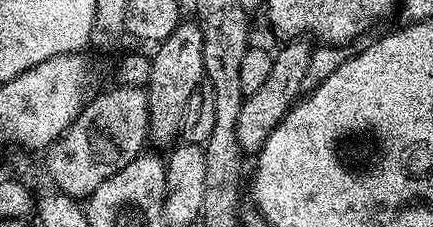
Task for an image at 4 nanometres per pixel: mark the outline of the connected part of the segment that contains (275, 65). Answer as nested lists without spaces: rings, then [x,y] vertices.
[[[289,40],[281,51],[273,54],[271,76],[259,88],[259,92],[248,95],[242,101],[237,117],[237,145],[242,151],[256,151],[266,136],[281,122],[282,115],[289,109],[291,103],[298,97],[301,84],[310,75],[309,65],[313,59],[311,46],[305,40]]]

